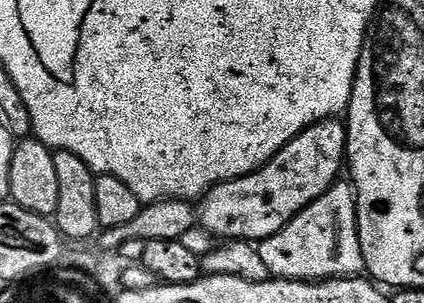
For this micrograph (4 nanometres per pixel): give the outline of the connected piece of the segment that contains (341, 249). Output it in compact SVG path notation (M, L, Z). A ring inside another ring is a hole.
M339 180L289 222L280 232L266 238L258 246L264 264L268 264L271 275L276 278L293 278L299 282L320 282L328 278L358 276L366 270L366 261L360 248L358 235L358 200L349 181Z

